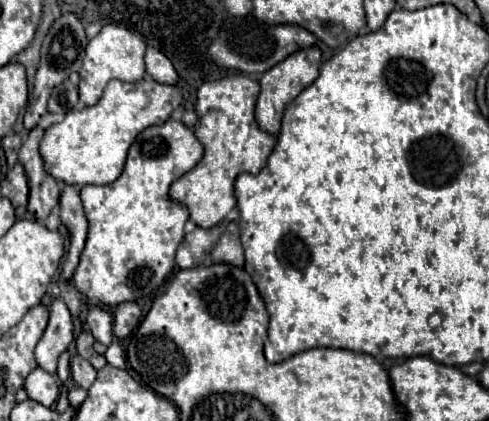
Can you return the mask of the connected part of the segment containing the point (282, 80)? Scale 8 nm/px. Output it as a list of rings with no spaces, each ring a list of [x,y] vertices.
[[[309,46],[309,48],[299,48],[299,52],[293,52],[289,58],[285,58],[283,62],[275,64],[271,70],[267,70],[259,84],[261,84],[261,92],[257,98],[257,108],[255,108],[255,118],[259,122],[259,126],[271,134],[277,136],[279,128],[281,128],[281,116],[285,106],[303,90],[307,88],[317,76],[319,76],[319,64],[321,64],[321,50],[319,46]]]

